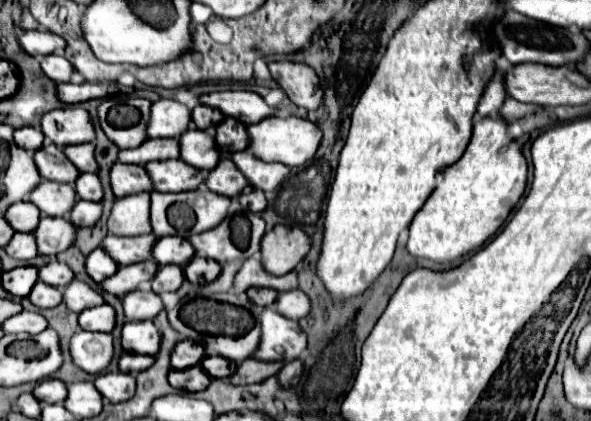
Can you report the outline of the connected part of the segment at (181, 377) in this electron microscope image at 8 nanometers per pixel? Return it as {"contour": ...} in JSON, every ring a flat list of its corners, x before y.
{"contour":[[188,367,188,369,182,369,182,371,176,371,172,369,168,373,168,381,174,389,178,391,186,391,186,393,194,393,194,391,204,391,208,385,210,385,210,377,198,367]]}

